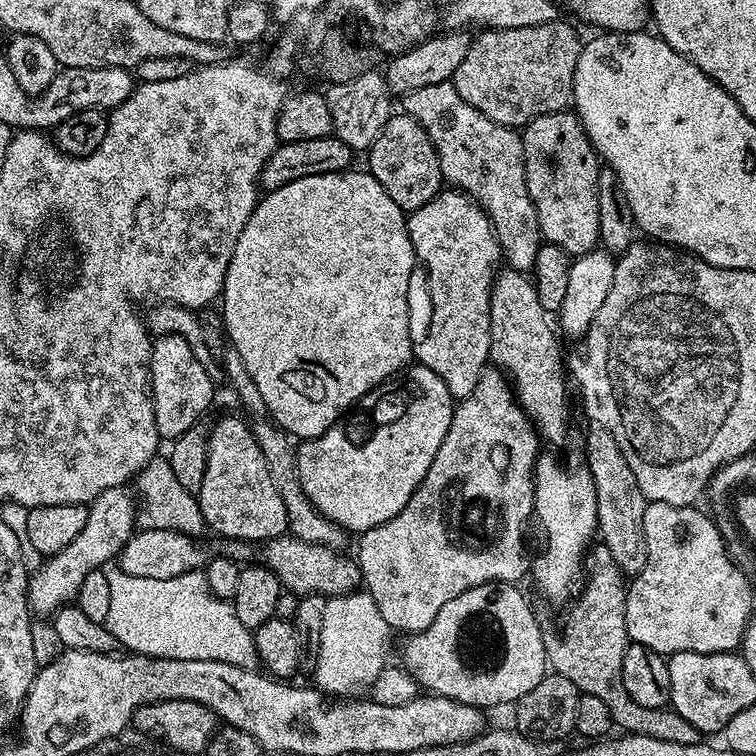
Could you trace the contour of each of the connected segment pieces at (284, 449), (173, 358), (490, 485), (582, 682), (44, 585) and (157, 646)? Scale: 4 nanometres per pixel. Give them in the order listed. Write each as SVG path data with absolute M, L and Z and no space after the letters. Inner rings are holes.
M260 418L255 423L251 425L251 430L258 442L258 448L262 450L262 458L266 458L266 470L274 481L274 490L278 490L278 498L282 498L282 506L286 506L288 532L302 542L321 544L322 547L337 550L343 549L344 539L346 539L344 529L338 527L334 522L330 522L330 518L326 518L313 506L310 498L306 498L306 494L302 490L302 482L298 482L297 445L294 443L293 437L267 419Z
M165 335L153 343L148 383L154 406L154 422L158 426L158 434L165 441L177 440L179 436L186 434L186 430L190 430L205 419L204 411L212 404L214 381L203 370L198 359L194 358L186 339Z
M495 366L485 368L484 373L478 378L478 386L474 386L472 393L463 397L455 405L450 430L446 438L442 438L442 446L438 446L438 454L434 454L434 462L430 462L430 470L426 470L426 478L422 478L410 502L406 502L406 506L397 516L366 530L359 537L358 565L362 584L368 595L374 598L382 618L386 618L389 629L396 631L397 628L398 631L404 632L403 634L424 632L430 626L430 622L438 618L438 610L442 610L442 606L450 602L450 598L458 598L458 594L462 594L468 588L493 582L520 582L520 579L526 576L530 568L530 560L529 557L524 557L524 527L527 524L529 527L534 516L534 469L538 459L536 440L538 441L537 429L517 400L508 376Z
M597 547L596 556L587 557L586 583L567 609L569 612L564 620L564 632L544 632L544 655L548 658L551 671L562 678L570 678L570 682L574 682L582 694L594 694L594 698L600 699L610 709L613 725L625 733L658 738L662 742L699 744L702 734L690 726L682 714L668 708L638 706L638 702L626 694L626 686L622 686L620 667L624 653L620 636L622 640L628 635L624 625L628 597L625 584L624 573L604 547Z
M124 486L102 490L102 494L98 494L98 498L87 505L86 526L82 526L78 538L74 538L74 542L70 542L66 550L47 557L43 561L44 565L29 575L28 607L35 615L37 612L38 615L48 618L65 604L73 603L82 586L82 578L86 578L86 574L97 571L101 566L108 566L104 564L111 560L113 563L119 557L124 544L137 527L138 504L133 493L128 493L128 490Z
M119 570L108 572L110 582L110 614L106 621L109 632L124 632L121 649L138 656L154 658L198 658L230 662L230 666L255 669L256 647L252 641L253 629L238 622L235 607L227 599L220 599L211 592L203 571L178 574L174 578L136 578Z

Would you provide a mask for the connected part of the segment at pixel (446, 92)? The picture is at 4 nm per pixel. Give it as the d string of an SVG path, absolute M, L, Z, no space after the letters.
M450 82L403 93L402 100L403 115L417 120L422 130L426 130L430 142L434 142L443 183L471 196L488 215L507 267L531 273L536 266L542 237L538 214L526 186L521 133L486 118L482 110L474 110Z

